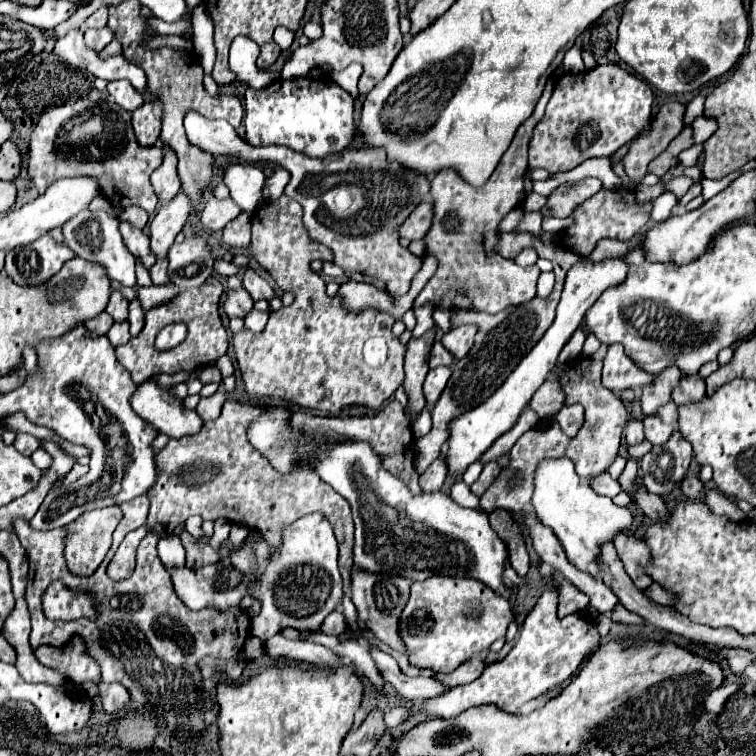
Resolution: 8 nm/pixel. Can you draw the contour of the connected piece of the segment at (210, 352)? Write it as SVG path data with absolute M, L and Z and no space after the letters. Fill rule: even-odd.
M199 286L189 288L177 294L171 302L165 302L163 306L155 306L145 312L145 326L139 332L139 336L131 338L127 344L115 348L117 360L131 372L131 378L141 384L149 376L157 372L165 374L179 374L179 372L195 372L207 364L217 362L221 356L227 354L227 332L219 318L219 300L223 294L223 286ZM183 322L187 324L187 338L171 348L171 350L155 350L155 336L159 330L163 330L167 324Z

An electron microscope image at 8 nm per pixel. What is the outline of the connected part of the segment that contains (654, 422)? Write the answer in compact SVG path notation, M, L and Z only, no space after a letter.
M645 416L643 418L643 426L645 426L645 438L651 442L651 444L665 444L667 438L671 438L673 434L673 428L663 424L659 416Z

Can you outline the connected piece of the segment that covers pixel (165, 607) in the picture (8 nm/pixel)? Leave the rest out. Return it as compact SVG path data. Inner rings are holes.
M135 498L119 506L123 508L123 520L113 532L111 550L106 554L101 566L87 578L73 576L67 570L63 558L63 530L55 528L39 532L33 530L23 518L15 520L15 534L19 536L29 560L29 576L25 590L25 602L31 614L29 644L33 650L41 644L63 646L71 640L73 634L79 634L85 640L89 654L101 664L101 676L105 684L123 684L129 690L131 700L137 706L145 708L147 714L157 722L165 720L165 726L171 732L187 732L189 738L201 736L201 732L207 728L207 722L205 708L201 704L203 688L201 668L197 662L209 652L241 652L245 638L249 636L251 620L245 612L239 610L189 610L175 594L171 586L171 576L157 556L157 542L161 540L161 536L153 530L149 530L139 544L137 566L131 578L121 582L107 580L107 562L109 564L112 560L123 538L135 528L147 524L149 498ZM55 578L59 578L65 586L71 586L73 590L91 590L91 594L95 594L95 622L91 622L89 618L79 618L75 622L47 620L47 616L43 614L41 596L43 590L47 590L47 586L55 582Z

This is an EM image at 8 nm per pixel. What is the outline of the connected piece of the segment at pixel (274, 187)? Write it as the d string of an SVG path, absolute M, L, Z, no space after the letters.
M277 168L277 170L265 180L265 186L263 186L263 194L265 194L265 198L269 198L269 200L279 198L279 194L283 192L283 186L287 184L287 180L289 180L287 170Z

